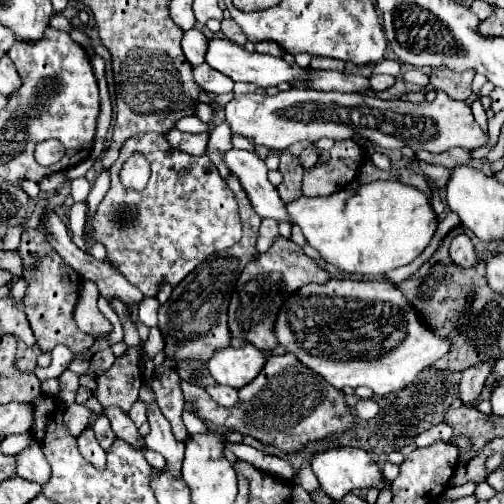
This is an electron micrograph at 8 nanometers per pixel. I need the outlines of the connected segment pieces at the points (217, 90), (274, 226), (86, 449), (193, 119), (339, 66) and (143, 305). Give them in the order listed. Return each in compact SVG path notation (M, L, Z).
M200 64L194 68L194 78L196 82L206 90L206 92L214 92L214 94L226 94L234 90L234 80L218 74L214 68L208 68L208 64Z
M262 220L262 226L260 226L260 232L258 232L258 250L260 252L266 252L268 246L272 246L272 240L280 236L278 232L278 222L276 220Z
M86 428L80 436L78 436L78 448L80 448L80 454L96 468L104 470L106 468L106 452L100 448L92 428Z
M187 116L180 119L175 126L176 129L187 133L208 133L207 123L203 123L197 116Z
M312 56L310 66L312 66L314 70L344 70L344 62L342 62L342 60L322 58L322 56Z
M144 298L140 302L138 316L140 316L140 322L144 326L148 326L148 328L156 326L156 320L158 320L158 300L156 298Z

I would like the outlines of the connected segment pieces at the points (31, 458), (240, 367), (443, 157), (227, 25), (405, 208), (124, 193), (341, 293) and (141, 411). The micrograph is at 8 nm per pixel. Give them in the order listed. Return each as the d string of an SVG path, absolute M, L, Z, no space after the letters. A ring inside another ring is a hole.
M32 442L32 446L28 450L16 454L16 462L18 462L18 474L40 486L44 486L48 482L48 476L52 474L50 464L48 464L46 456L42 454L38 442Z
M252 344L240 348L222 348L208 362L208 372L218 384L242 388L252 382L264 368L266 356Z
M460 147L452 148L440 154L432 154L428 151L419 150L416 151L416 160L452 169L456 165L468 163L470 161L470 152Z
M222 20L222 34L224 34L228 40L232 40L234 44L240 44L240 46L246 44L244 32L240 32L238 24L232 22L232 20Z
M378 180L362 184L356 192L342 190L332 196L302 196L286 206L290 218L302 228L308 244L316 248L328 264L338 266L346 274L382 276L410 264L426 250L438 228L428 196L402 182Z
M148 132L148 134L138 134L130 138L124 148L120 150L120 158L116 164L108 168L110 172L110 188L86 224L84 238L92 238L94 242L104 244L106 248L106 258L112 262L118 272L136 288L142 290L144 296L156 296L162 288L162 284L170 284L172 288L178 286L206 256L228 248L236 244L242 236L242 224L240 224L240 212L236 198L232 190L226 186L222 176L218 174L216 166L210 162L208 156L188 156L168 144L168 140L162 134ZM132 154L144 154L152 174L150 182L144 190L126 190L120 182L120 170L126 162L128 156Z
M388 282L306 284L284 302L276 320L276 336L288 352L334 388L368 386L378 396L404 388L450 350L450 342L430 332L402 292Z
M138 400L129 411L128 415L132 421L139 428L144 422L147 421L146 404Z

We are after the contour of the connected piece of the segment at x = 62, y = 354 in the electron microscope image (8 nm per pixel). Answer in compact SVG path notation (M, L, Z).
M58 345L53 349L53 360L46 368L36 366L35 375L42 382L46 379L57 378L67 368L73 359L74 354L64 345Z

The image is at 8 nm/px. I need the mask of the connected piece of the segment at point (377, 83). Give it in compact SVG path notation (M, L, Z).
M374 74L370 76L370 84L376 92L382 92L382 90L388 90L390 86L394 86L396 82L396 76L388 76L388 74Z

